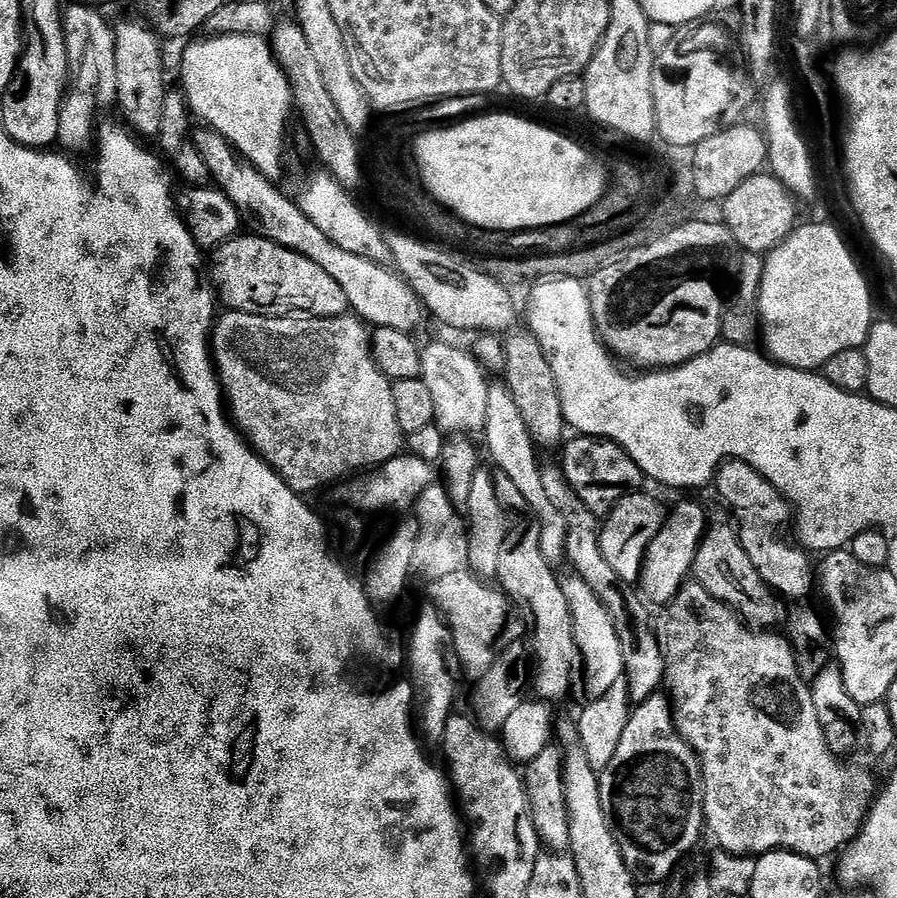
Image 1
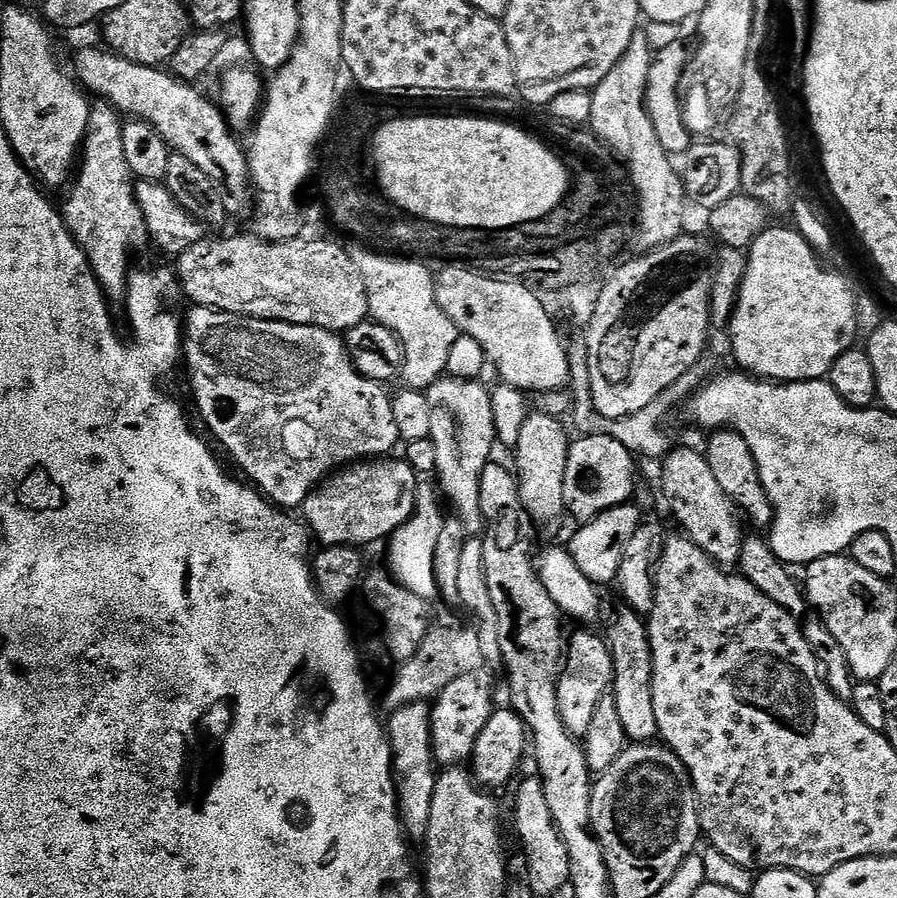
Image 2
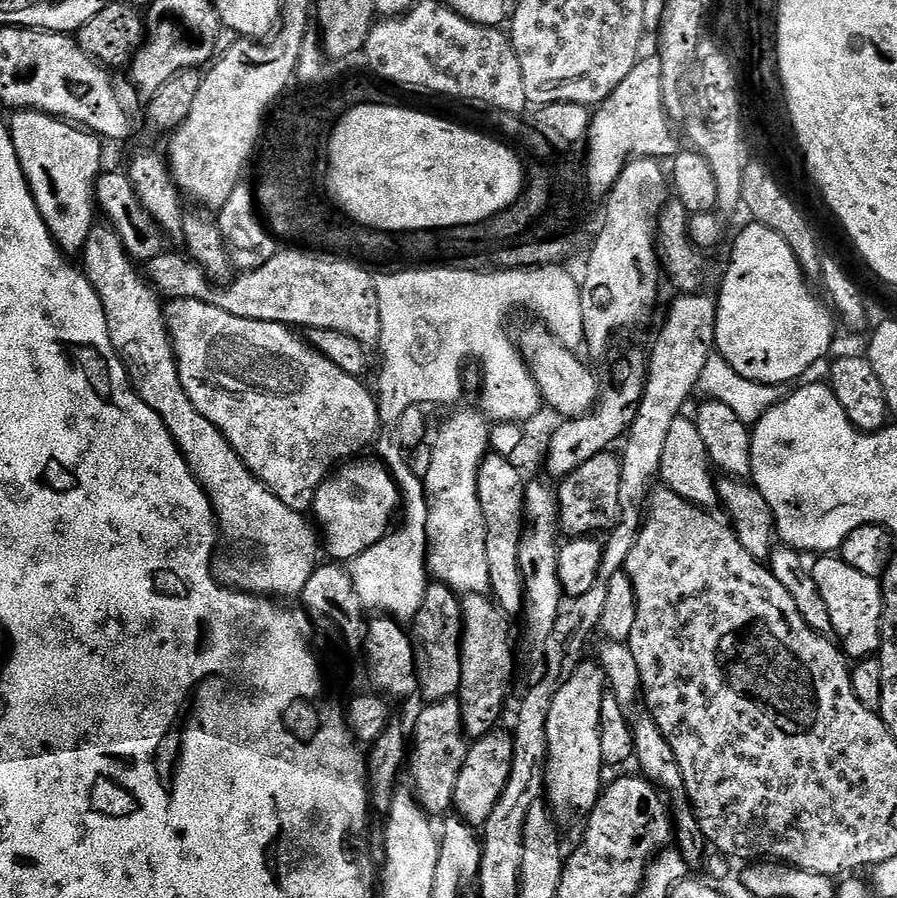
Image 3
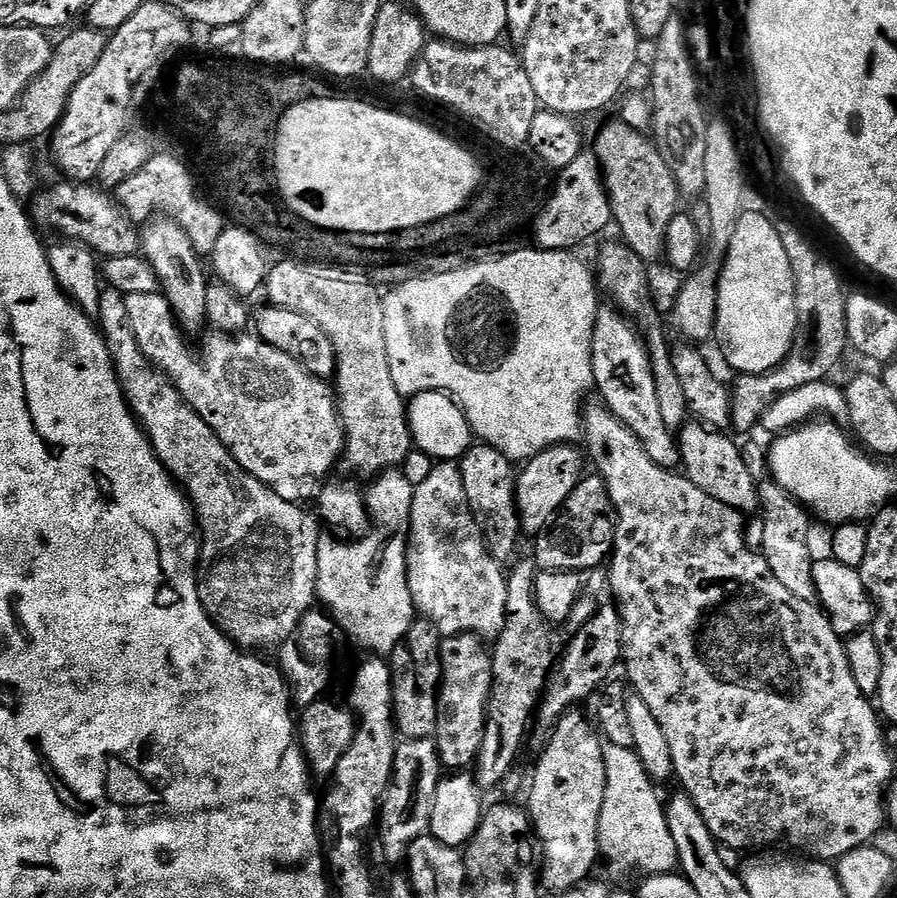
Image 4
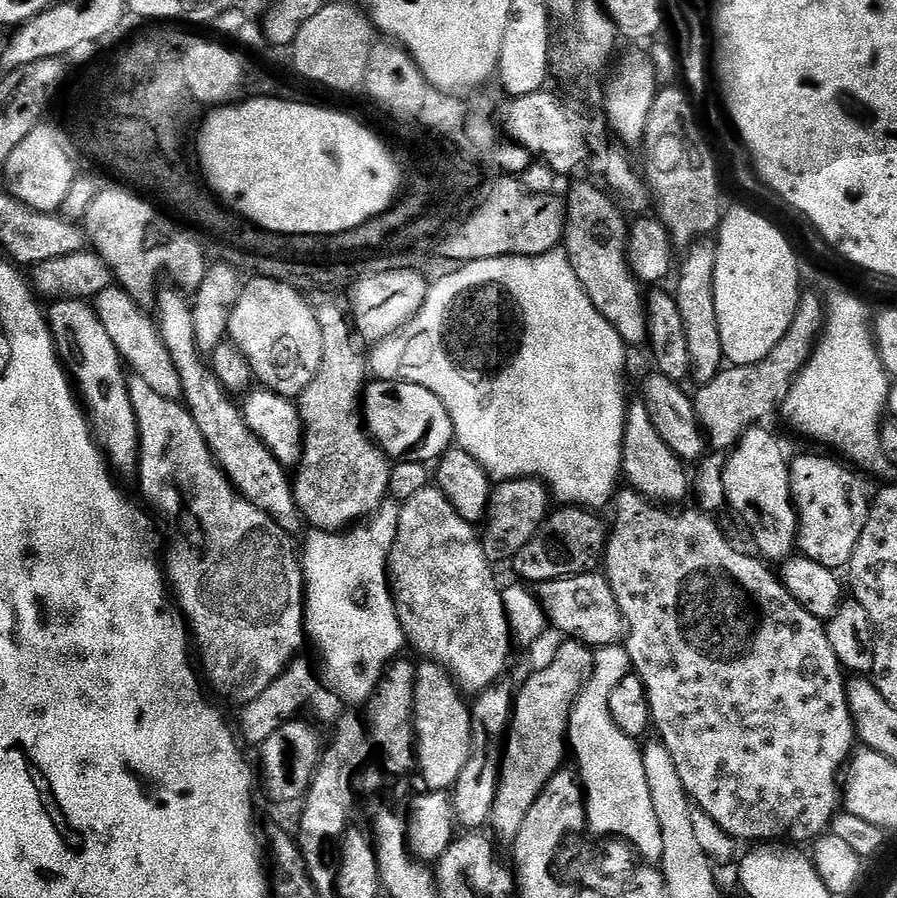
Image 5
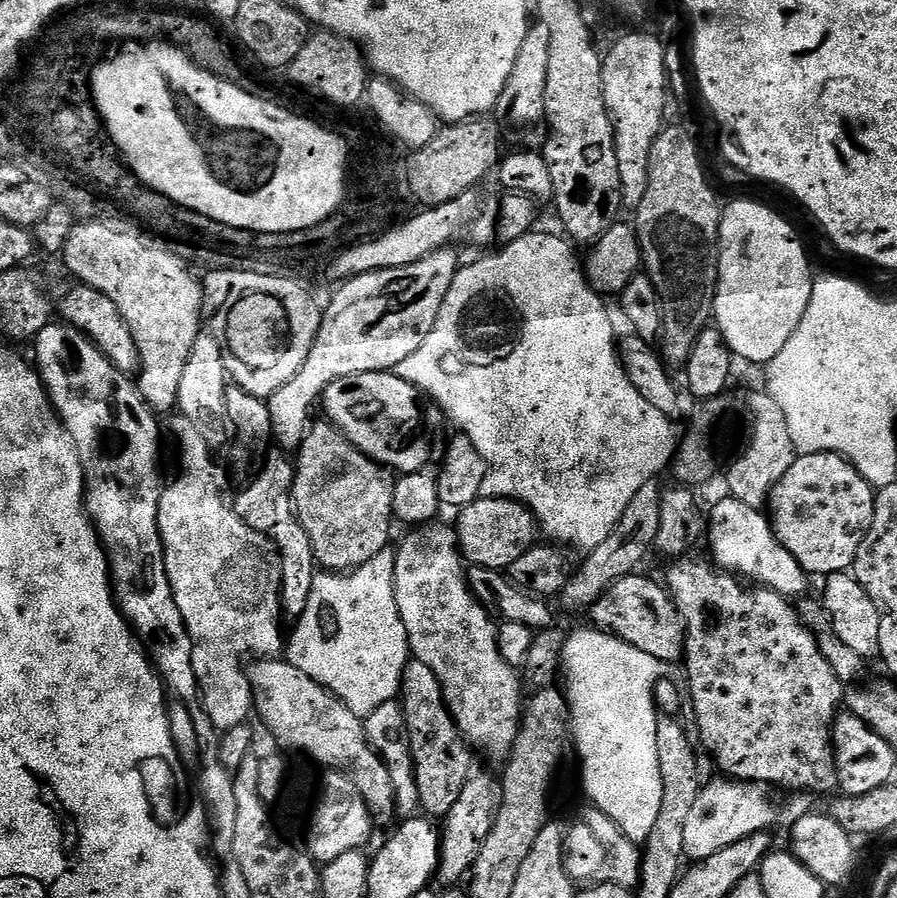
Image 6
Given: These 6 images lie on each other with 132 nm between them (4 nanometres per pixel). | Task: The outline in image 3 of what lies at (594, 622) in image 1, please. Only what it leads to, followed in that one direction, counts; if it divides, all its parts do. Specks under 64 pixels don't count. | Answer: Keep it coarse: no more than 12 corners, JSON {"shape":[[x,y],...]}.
{"shape":[[585,662],[550,702],[546,800],[591,812],[606,772],[606,677]]}

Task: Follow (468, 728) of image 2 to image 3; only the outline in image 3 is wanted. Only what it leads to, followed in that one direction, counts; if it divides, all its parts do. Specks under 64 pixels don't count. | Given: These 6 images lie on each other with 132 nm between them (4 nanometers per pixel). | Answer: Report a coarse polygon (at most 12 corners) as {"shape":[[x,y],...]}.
{"shape":[[459,699],[425,703],[410,728],[410,787],[452,808],[470,744]]}

